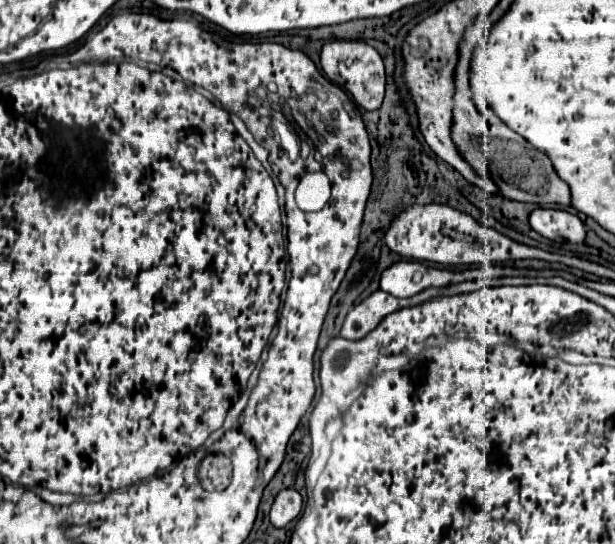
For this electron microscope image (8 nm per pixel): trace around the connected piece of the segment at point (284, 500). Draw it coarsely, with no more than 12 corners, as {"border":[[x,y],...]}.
{"border":[[296,489],[276,495],[270,521],[286,527],[302,511],[302,497]]}

